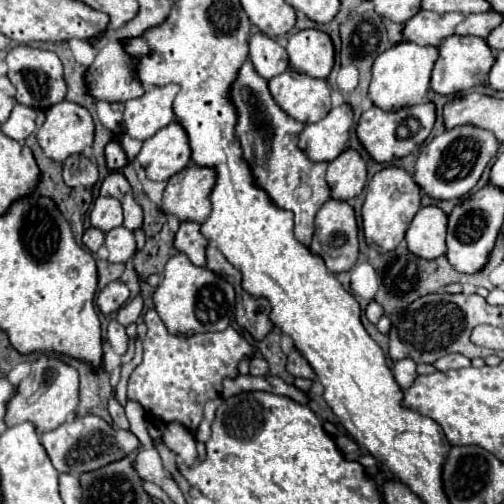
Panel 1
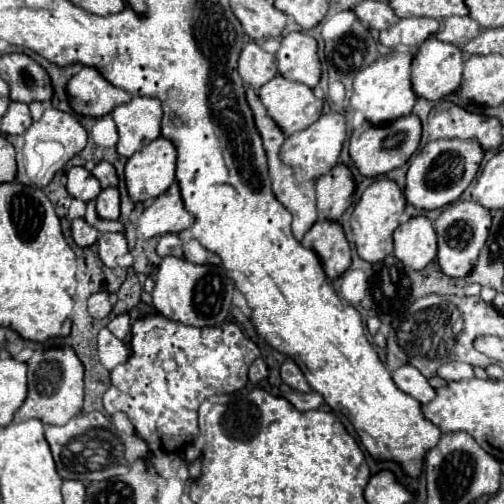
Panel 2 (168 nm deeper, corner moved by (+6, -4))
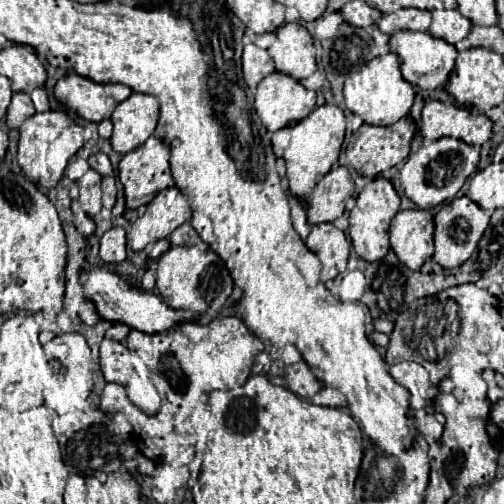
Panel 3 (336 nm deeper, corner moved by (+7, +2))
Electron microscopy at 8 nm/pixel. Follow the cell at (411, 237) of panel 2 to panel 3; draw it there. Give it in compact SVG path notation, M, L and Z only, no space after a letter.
M400 211L388 229L388 241L396 257L412 271L418 271L432 253L432 223L418 211Z

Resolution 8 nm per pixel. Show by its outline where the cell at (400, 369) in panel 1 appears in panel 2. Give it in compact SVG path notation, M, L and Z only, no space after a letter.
M403 365L403 367L399 367L395 373L393 373L393 381L395 381L395 385L403 391L403 393L407 393L407 395L411 395L411 397L415 397L419 403L429 403L437 393L435 393L435 389L429 385L429 381L421 375L421 371L417 371L417 367L413 367L413 365Z

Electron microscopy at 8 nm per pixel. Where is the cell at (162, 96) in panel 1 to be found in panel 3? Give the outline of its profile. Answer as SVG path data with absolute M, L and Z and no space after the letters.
M132 93L112 111L110 117L110 121L114 123L114 133L110 137L112 149L122 155L136 149L154 133L158 117L160 105L152 95Z

